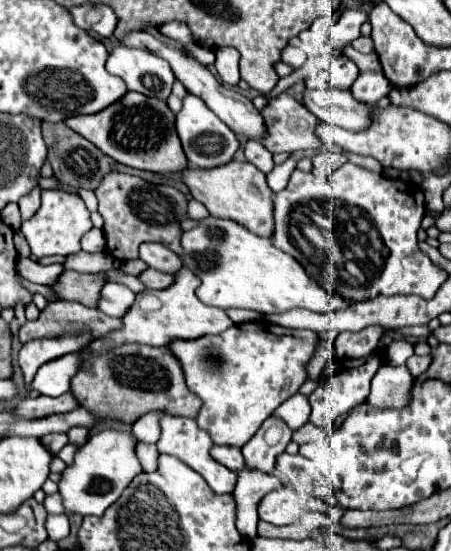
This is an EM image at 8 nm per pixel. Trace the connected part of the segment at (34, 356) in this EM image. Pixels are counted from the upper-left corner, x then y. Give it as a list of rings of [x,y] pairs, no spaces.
[[[89,334],[83,336],[65,336],[63,340],[31,340],[27,344],[23,344],[21,352],[19,352],[19,368],[23,372],[23,382],[27,392],[31,392],[31,380],[35,376],[35,372],[49,360],[57,360],[65,354],[71,354],[75,350],[79,350],[87,340],[91,340]]]

